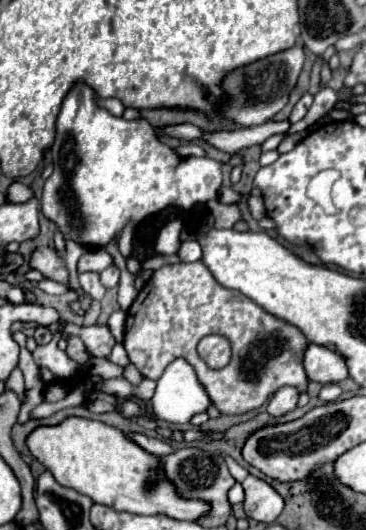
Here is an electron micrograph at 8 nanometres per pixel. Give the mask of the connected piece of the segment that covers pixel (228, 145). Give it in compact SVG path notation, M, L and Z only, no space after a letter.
M283 120L283 122L265 122L261 126L255 126L255 128L235 128L235 130L221 130L221 132L211 132L211 134L205 134L205 140L209 144L213 144L215 148L221 148L229 154L235 154L247 146L253 146L253 144L263 144L269 136L273 134L283 134L289 130L289 122Z

